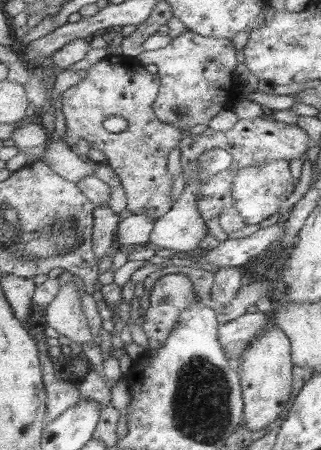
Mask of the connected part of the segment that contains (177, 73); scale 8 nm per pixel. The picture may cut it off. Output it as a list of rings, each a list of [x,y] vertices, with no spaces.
[[[187,29],[182,36],[174,38],[172,44],[168,44],[166,48],[145,51],[138,55],[137,59],[144,65],[155,64],[158,67],[157,75],[160,77],[161,87],[154,110],[164,122],[179,128],[186,129],[196,124],[208,125],[214,115],[232,108],[233,103],[240,100],[241,82],[238,81],[236,74],[238,58],[231,39],[207,37]]]

